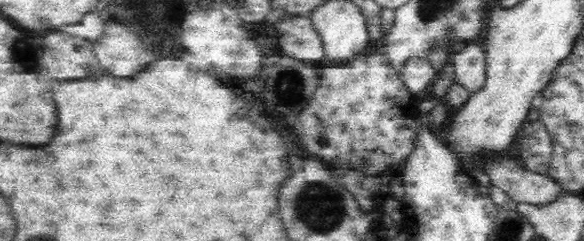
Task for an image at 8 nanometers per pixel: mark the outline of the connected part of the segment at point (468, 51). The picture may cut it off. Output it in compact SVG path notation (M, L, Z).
M468 44L451 59L456 74L455 81L466 88L476 89L484 81L484 52L480 45Z

